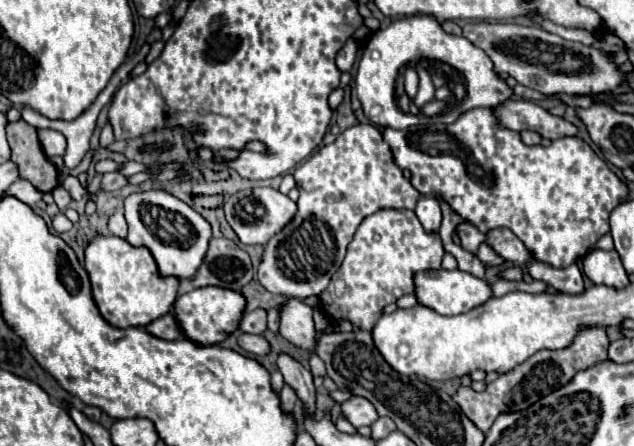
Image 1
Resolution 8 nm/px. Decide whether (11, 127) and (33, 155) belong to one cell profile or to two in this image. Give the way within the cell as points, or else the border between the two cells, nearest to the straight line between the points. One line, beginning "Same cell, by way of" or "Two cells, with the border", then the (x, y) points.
Same cell, by way of (28, 142)

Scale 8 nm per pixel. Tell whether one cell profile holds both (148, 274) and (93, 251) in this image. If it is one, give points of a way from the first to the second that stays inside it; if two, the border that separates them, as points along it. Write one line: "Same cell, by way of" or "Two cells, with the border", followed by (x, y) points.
Same cell, by way of (136, 277)

